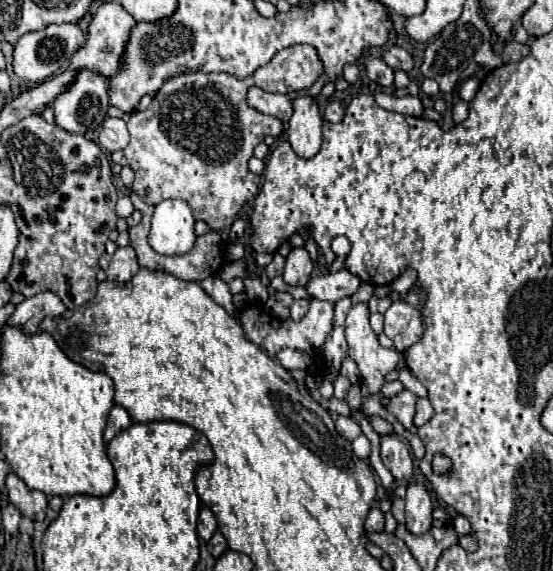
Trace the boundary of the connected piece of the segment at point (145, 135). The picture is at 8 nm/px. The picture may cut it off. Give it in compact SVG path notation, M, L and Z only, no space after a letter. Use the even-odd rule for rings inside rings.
M193 72L167 80L147 110L131 114L127 122L131 142L127 148L113 152L111 162L129 166L135 172L133 192L147 204L155 206L167 198L181 198L193 208L195 220L205 220L211 230L229 228L243 204L251 200L261 186L261 176L255 176L247 168L247 162L253 156L253 148L263 142L265 136L279 136L283 130L279 118L261 114L247 104L247 90L251 86L253 82L249 78L239 80L221 72Z

